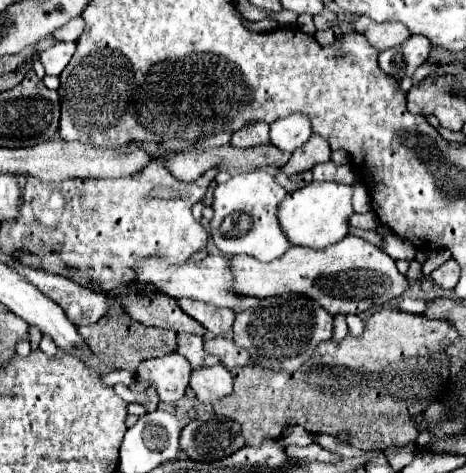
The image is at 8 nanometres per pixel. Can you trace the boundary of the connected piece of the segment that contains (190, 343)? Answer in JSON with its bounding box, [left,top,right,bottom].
[178,334,220,368]

